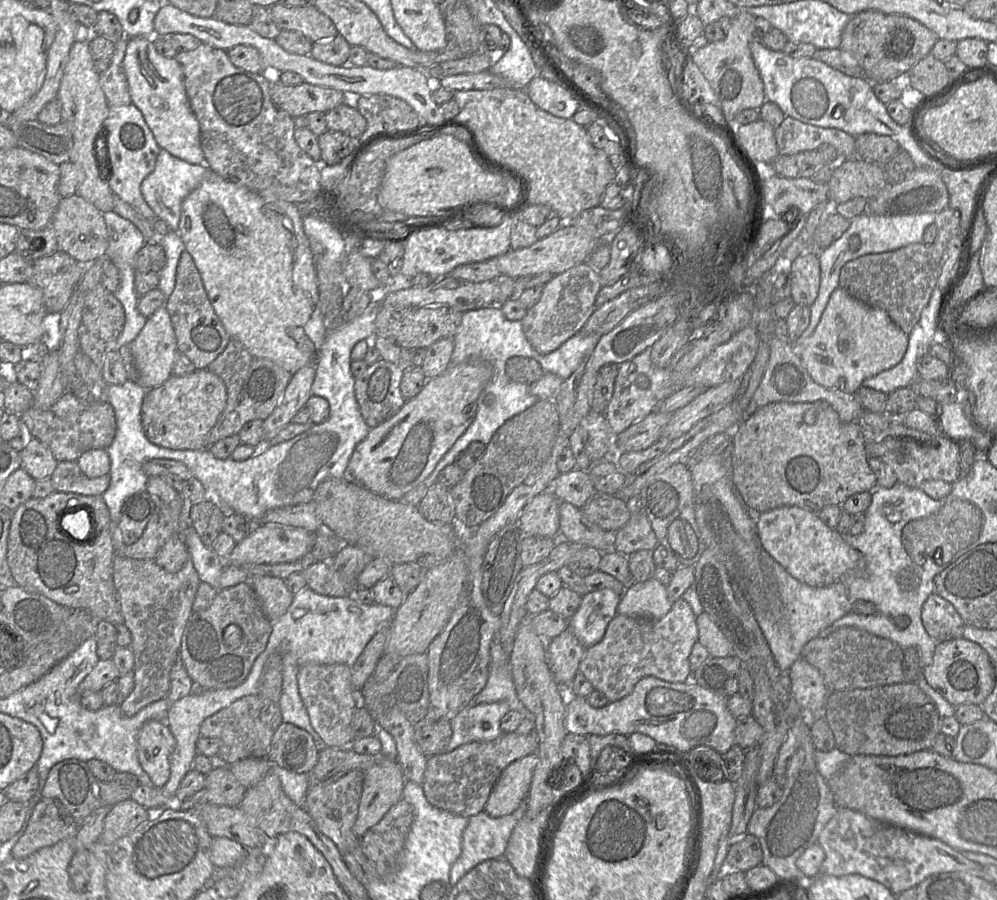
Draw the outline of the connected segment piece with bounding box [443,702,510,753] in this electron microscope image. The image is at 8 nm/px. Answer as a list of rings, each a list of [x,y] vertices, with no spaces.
[[[506,702],[469,705],[450,720],[452,737],[443,753],[470,742],[489,742],[500,737],[501,719],[510,711]]]

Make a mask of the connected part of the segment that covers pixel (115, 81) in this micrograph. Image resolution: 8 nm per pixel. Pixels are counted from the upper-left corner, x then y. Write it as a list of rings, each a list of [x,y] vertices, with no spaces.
[[[130,38],[115,42],[115,50],[107,70],[99,74],[99,84],[105,94],[109,108],[132,104],[128,83],[123,69],[123,59]]]

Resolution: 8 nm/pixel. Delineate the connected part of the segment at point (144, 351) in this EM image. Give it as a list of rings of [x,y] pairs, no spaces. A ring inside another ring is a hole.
[[[166,306],[159,308],[152,314],[130,344],[135,366],[139,373],[140,384],[146,389],[163,385],[173,375],[173,365],[177,353],[177,339],[175,330]]]

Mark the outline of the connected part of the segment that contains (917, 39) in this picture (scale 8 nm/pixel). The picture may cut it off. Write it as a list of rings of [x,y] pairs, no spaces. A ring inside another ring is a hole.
[[[867,10],[850,17],[839,49],[853,57],[872,83],[904,81],[907,72],[930,54],[937,35],[916,20],[895,14]]]

